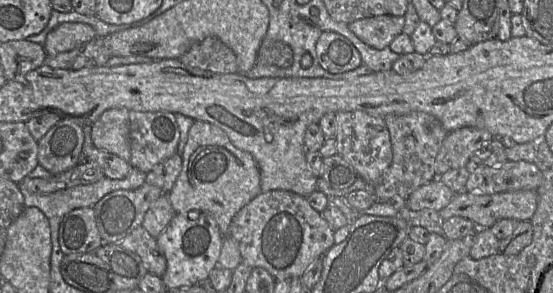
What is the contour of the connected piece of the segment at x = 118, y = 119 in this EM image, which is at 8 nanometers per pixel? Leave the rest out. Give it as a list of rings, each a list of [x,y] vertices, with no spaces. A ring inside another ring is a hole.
[[[113,108],[104,111],[91,126],[91,141],[99,149],[130,163],[129,110]]]

